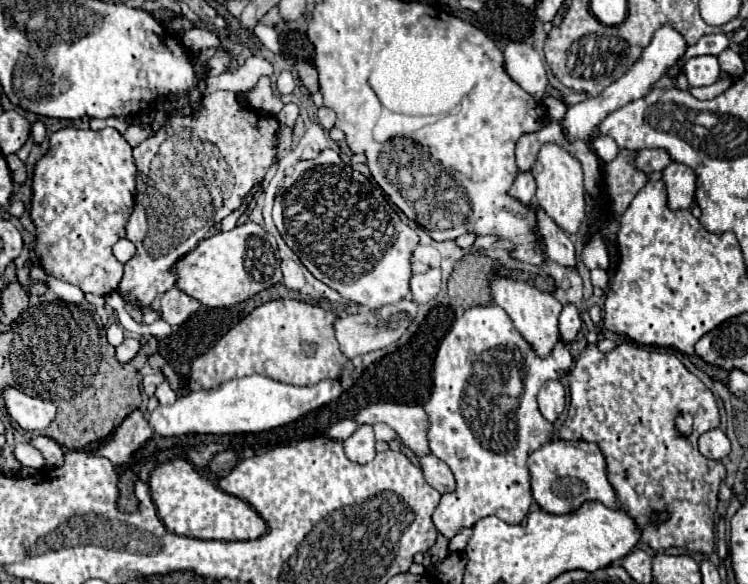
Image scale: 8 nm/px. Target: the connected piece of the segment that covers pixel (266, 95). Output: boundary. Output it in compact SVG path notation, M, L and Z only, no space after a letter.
M262 77L252 91L248 91L248 103L264 113L276 115L282 109L282 99L278 97L274 85L270 83L270 77Z

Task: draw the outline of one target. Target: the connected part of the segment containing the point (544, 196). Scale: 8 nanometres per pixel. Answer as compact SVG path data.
M542 145L532 167L532 175L536 179L536 199L540 207L566 231L576 233L584 219L584 185L582 185L582 165L572 153L568 153L562 145Z

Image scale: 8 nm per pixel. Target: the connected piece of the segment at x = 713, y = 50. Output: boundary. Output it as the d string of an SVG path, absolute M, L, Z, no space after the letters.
M716 33L716 35L704 35L696 45L688 47L684 59L688 57L696 57L696 55L720 55L724 49L728 47L728 37L724 33Z

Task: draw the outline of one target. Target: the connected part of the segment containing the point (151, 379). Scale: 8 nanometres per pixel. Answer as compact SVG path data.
M152 373L152 375L144 375L144 381L142 381L142 385L144 385L144 391L146 391L146 395L154 395L154 391L156 391L156 387L162 383L162 373Z

